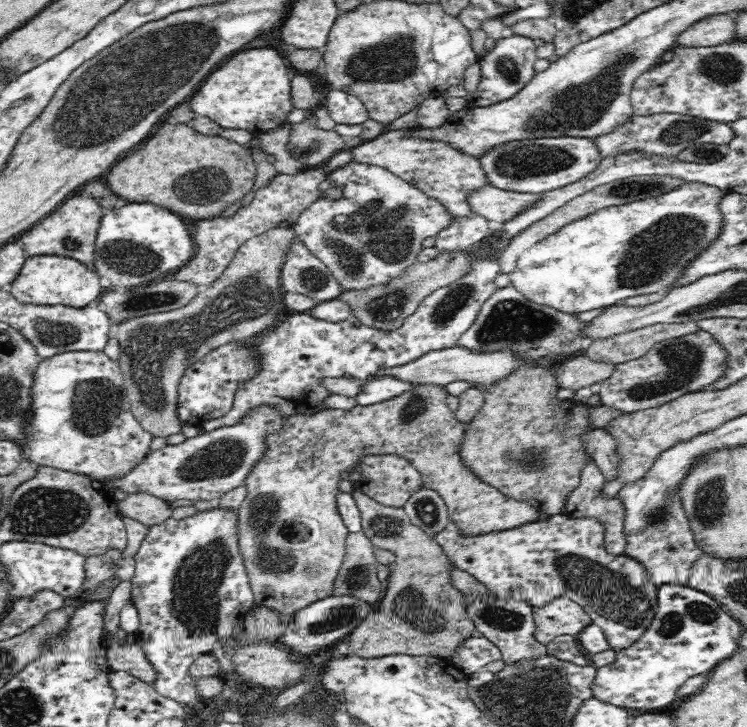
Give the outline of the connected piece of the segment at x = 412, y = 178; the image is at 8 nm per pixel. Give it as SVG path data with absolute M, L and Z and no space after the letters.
M411 129L402 131L384 131L370 141L350 149L354 161L368 163L388 169L396 176L422 190L424 194L440 201L448 213L454 217L472 214L468 196L484 186L490 185L480 161L473 156L462 154L441 140L422 140L411 136Z

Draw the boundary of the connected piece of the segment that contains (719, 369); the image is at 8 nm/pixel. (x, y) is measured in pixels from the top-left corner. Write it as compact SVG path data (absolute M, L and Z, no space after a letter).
M698 330L695 334L657 342L642 358L629 359L628 362L615 365L612 376L592 388L596 394L600 395L602 406L614 407L624 414L633 413L664 406L664 404L668 404L668 402L686 394L707 390L708 386L715 383L723 375L724 361L727 361L727 352L723 349L723 346L716 342L710 333Z

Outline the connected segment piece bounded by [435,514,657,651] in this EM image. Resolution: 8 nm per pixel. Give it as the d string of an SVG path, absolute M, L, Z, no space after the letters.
M553 515L545 521L528 522L512 530L476 537L462 536L459 527L450 520L446 528L438 532L435 541L454 565L476 577L494 597L529 601L536 594L546 594L548 597L568 596L588 611L592 623L602 629L612 650L618 651L632 646L654 620L657 611L656 586L650 584L646 569L636 559L626 554L608 553L604 545L604 525L594 517Z

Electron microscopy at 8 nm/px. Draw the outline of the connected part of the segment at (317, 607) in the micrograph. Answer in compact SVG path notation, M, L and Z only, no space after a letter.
M333 594L328 598L317 600L307 607L298 609L277 642L286 646L292 653L296 652L302 656L316 655L324 648L336 646L338 640L347 638L373 609L372 606L353 596Z

